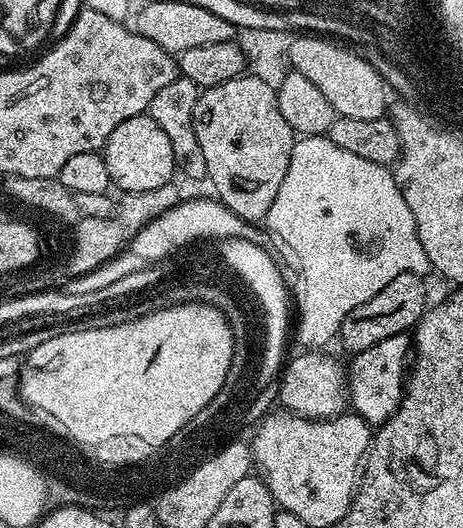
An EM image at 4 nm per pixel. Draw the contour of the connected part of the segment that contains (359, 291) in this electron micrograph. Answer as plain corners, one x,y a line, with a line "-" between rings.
326,135
296,140
289,171
285,171
277,199
273,199
273,207
269,207
265,225
291,248
303,268
303,294
299,305
297,301
299,341
303,347
327,347
331,340
334,342
349,311
361,307
361,303
369,303
369,299
373,299
381,287
389,287
397,275
432,272
425,247
421,247
417,235
413,211
409,211
409,203
405,203
405,195
401,195
397,187
394,172
388,166
369,163
369,159
361,159
361,155
352,155
337,147

